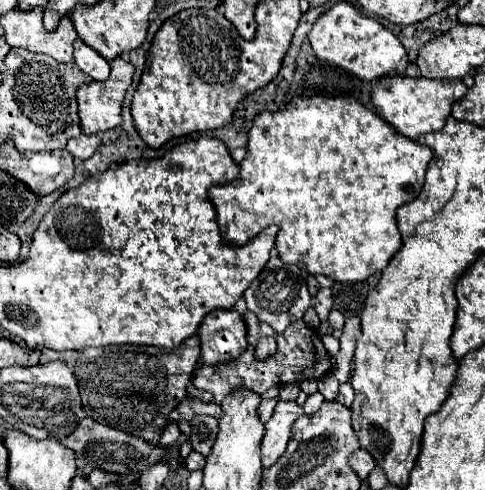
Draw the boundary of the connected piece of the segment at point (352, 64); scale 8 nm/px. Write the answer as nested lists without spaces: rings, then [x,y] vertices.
[[[348,2],[334,4],[326,14],[322,14],[312,26],[308,40],[314,54],[330,64],[344,68],[346,72],[358,76],[360,80],[376,80],[384,74],[402,74],[408,64],[408,56],[400,40],[386,30],[378,20],[364,16]]]

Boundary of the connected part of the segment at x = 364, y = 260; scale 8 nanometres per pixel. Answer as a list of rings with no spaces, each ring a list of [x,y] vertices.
[[[312,96],[312,98],[294,98],[288,102],[286,108],[278,112],[262,112],[254,118],[254,126],[248,132],[248,154],[240,162],[240,174],[232,182],[226,182],[222,186],[216,186],[210,194],[210,200],[214,202],[216,214],[218,214],[218,226],[222,232],[222,238],[230,246],[244,246],[248,240],[252,240],[264,226],[276,224],[280,228],[275,242],[275,248],[280,254],[280,260],[286,264],[302,264],[310,274],[324,274],[336,282],[362,282],[370,278],[376,272],[382,272],[388,262],[400,252],[402,240],[396,226],[396,208],[411,202],[420,194],[424,184],[424,172],[428,162],[432,160],[434,152],[428,146],[420,146],[414,140],[408,140],[404,136],[398,136],[392,126],[388,126],[376,112],[368,110],[362,102],[355,97],[347,96]]]

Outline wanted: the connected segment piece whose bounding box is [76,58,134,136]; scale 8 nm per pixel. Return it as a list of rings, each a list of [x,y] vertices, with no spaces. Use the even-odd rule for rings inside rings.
[[[116,58],[110,62],[110,78],[104,82],[90,82],[78,88],[76,100],[78,100],[78,116],[80,116],[80,126],[84,134],[98,134],[98,132],[106,132],[112,130],[116,126],[120,126],[122,122],[122,100],[124,94],[128,90],[128,86],[132,84],[132,74],[134,74],[134,66],[122,58]]]

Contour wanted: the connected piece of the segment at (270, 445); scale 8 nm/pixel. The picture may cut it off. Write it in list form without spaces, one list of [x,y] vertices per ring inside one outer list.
[[[280,400],[272,418],[266,422],[266,434],[262,440],[262,464],[264,468],[272,466],[286,450],[286,444],[290,440],[292,424],[304,414],[302,406],[298,402],[286,402]]]

